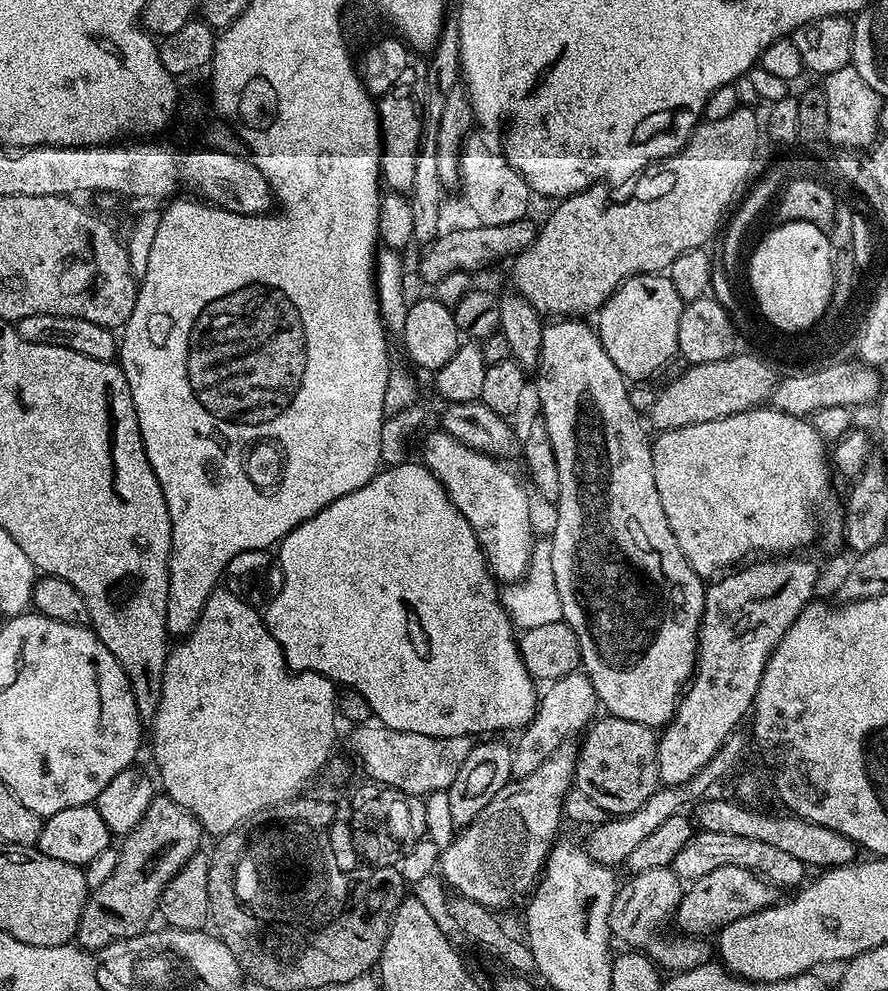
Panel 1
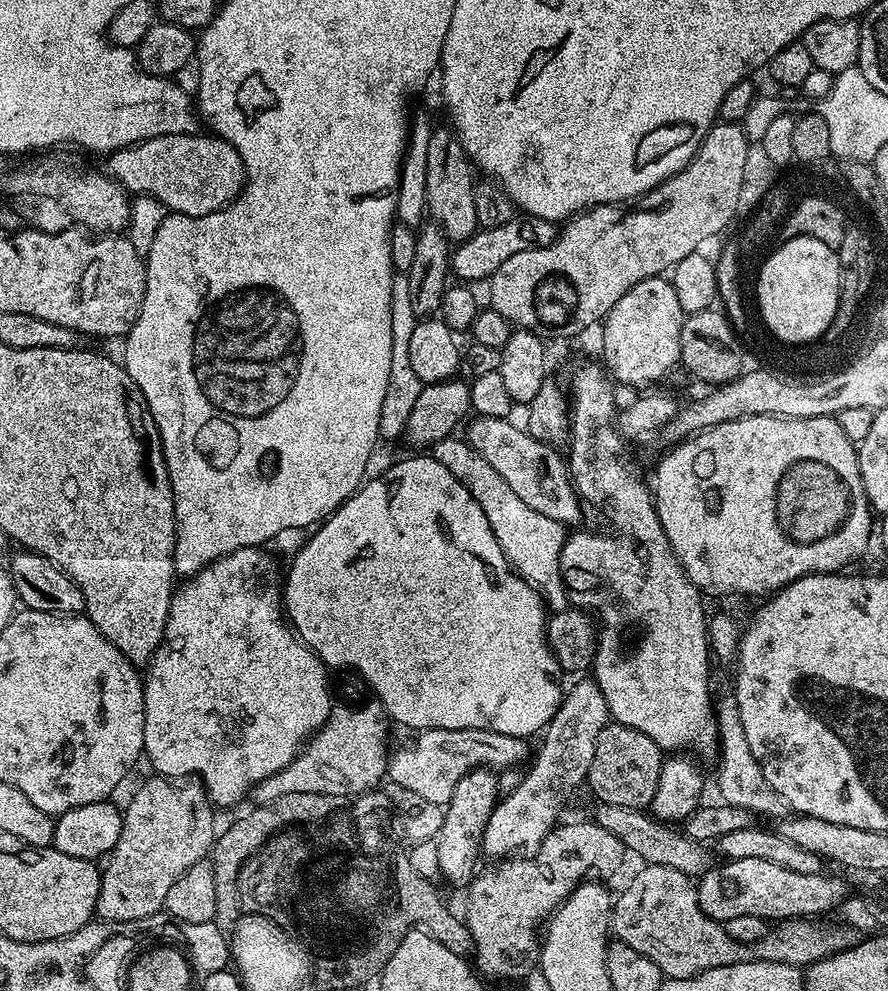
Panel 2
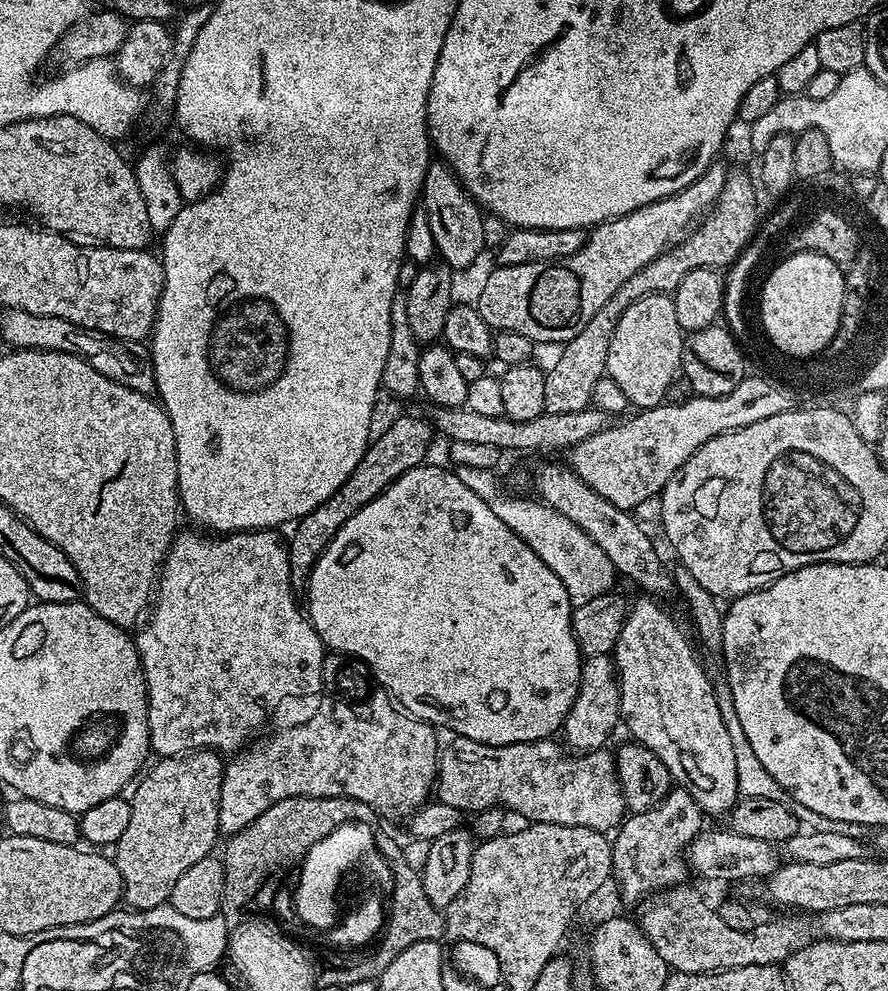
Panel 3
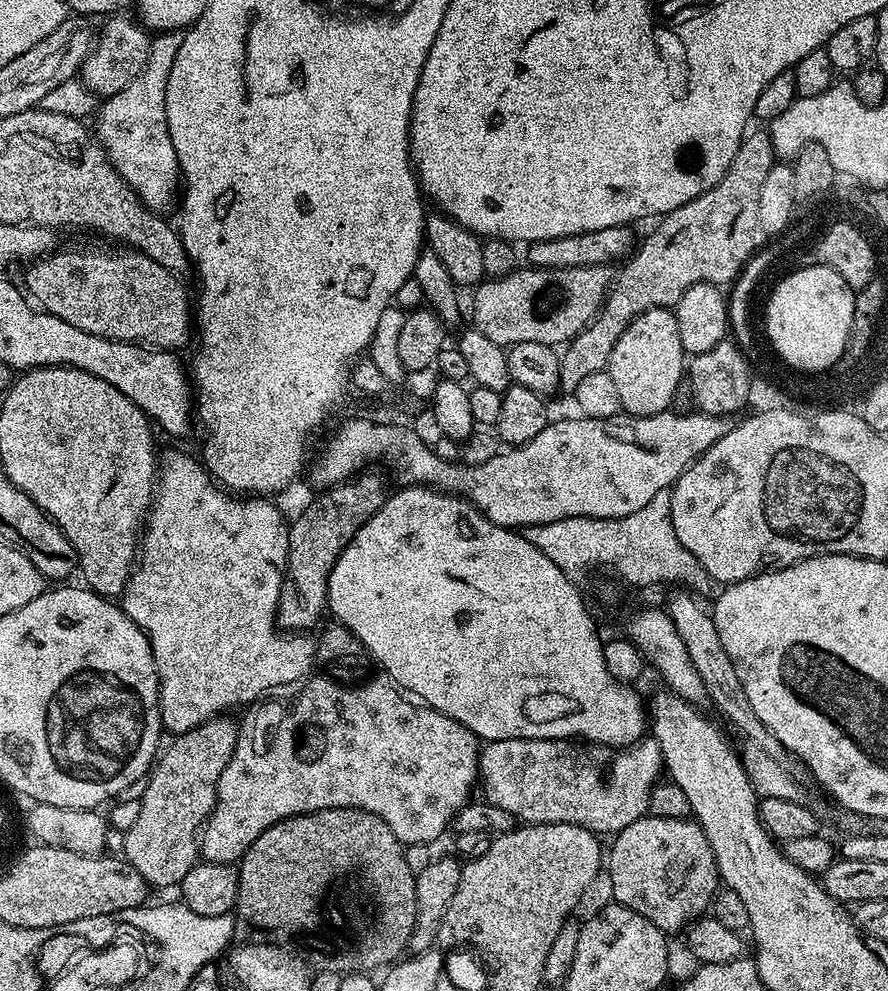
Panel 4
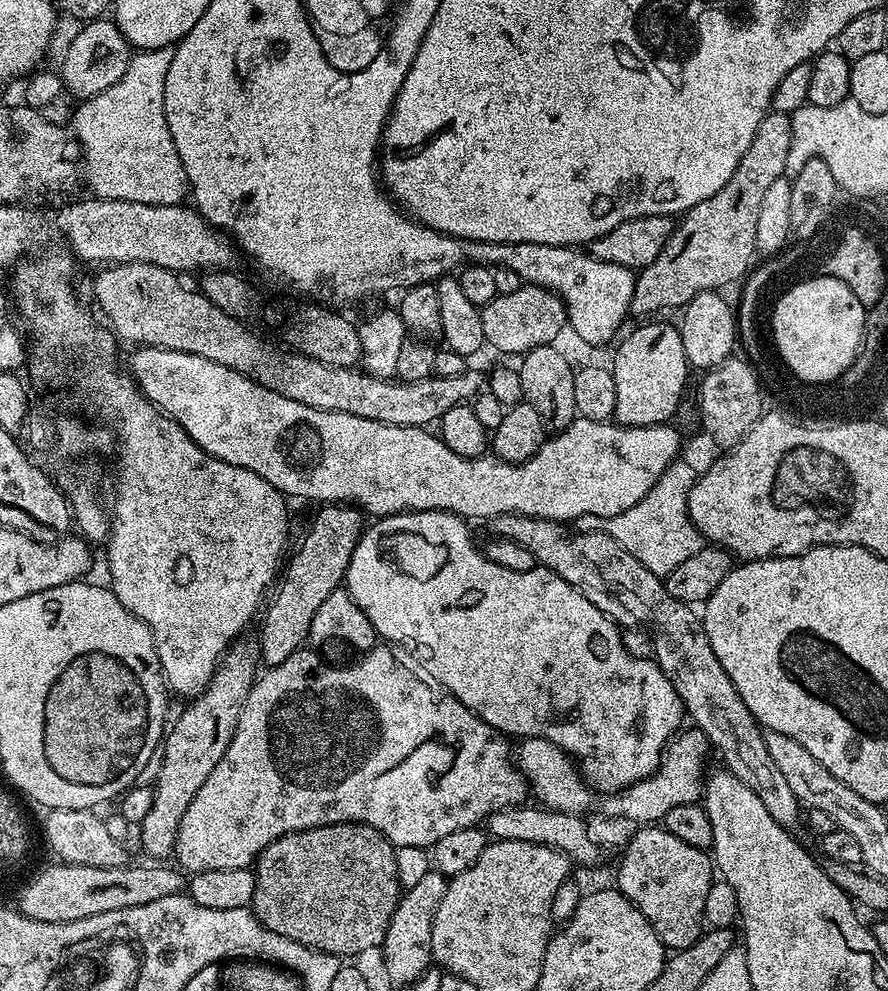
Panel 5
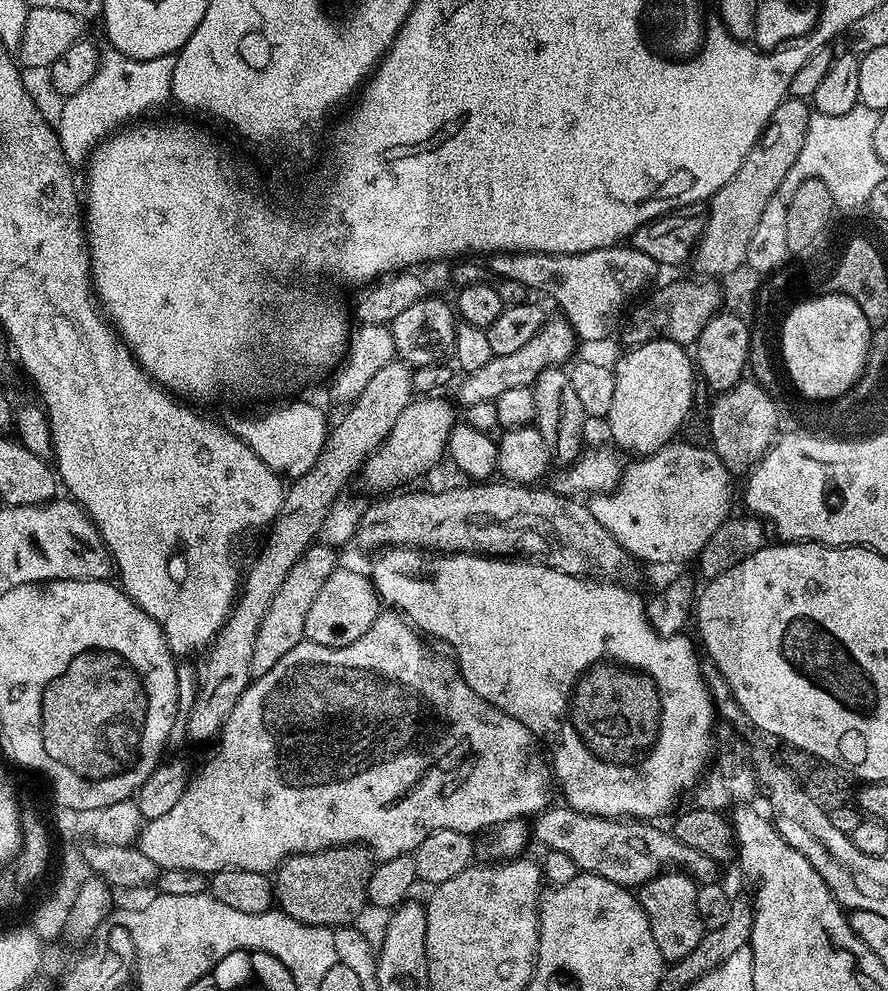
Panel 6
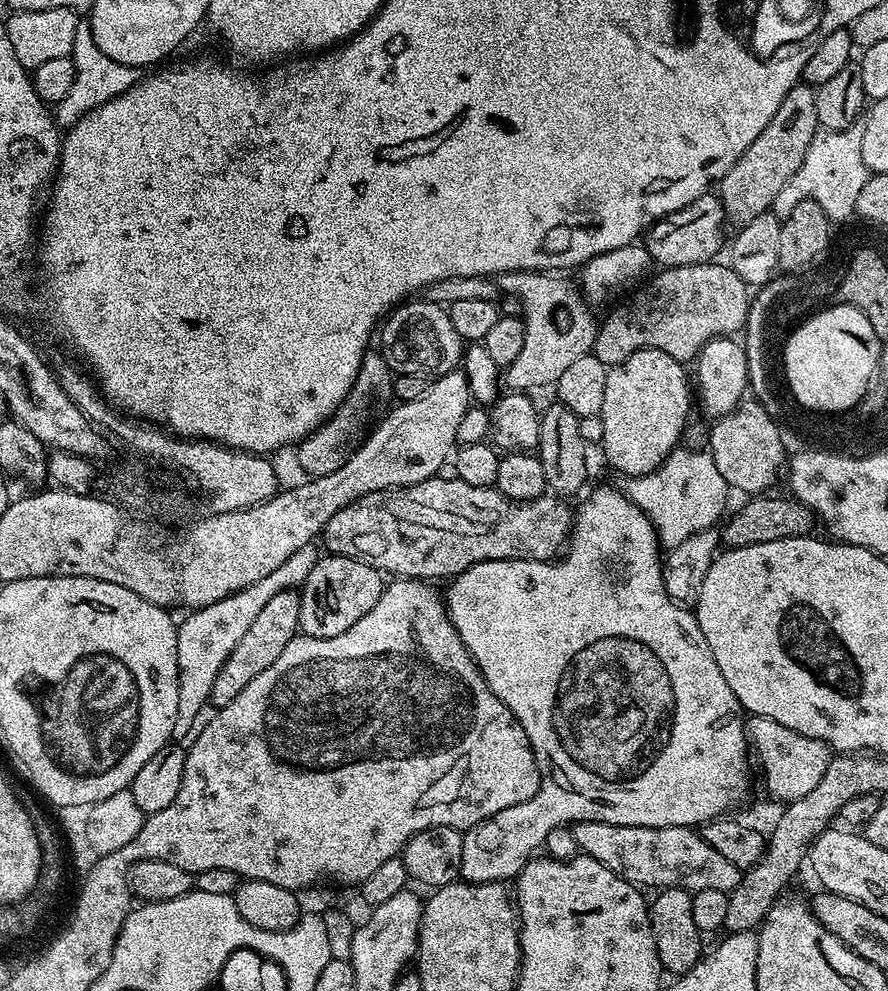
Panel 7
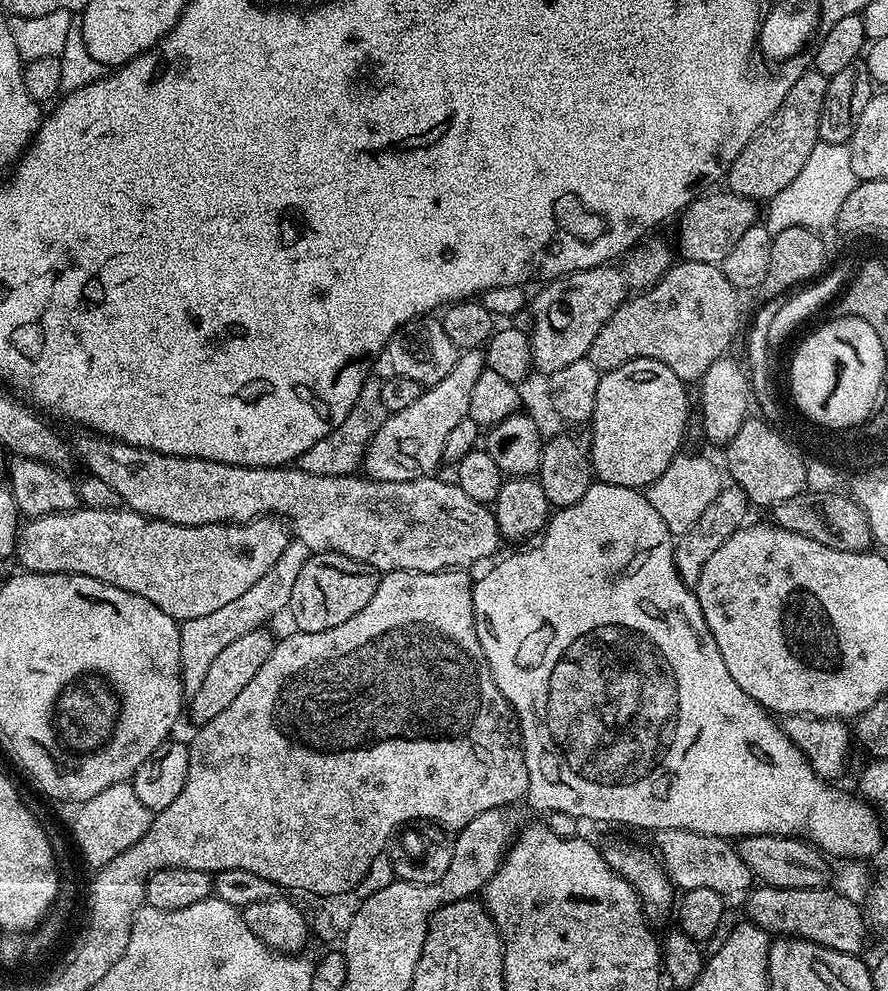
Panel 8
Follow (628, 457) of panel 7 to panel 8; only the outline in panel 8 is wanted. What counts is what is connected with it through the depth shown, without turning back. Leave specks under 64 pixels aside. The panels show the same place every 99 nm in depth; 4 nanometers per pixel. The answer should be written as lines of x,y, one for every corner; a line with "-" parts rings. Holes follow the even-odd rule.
650,358
628,360
622,366
601,375
590,419
590,459
592,471
599,483
644,490
662,478
666,466
670,466
672,459
681,451
684,427
688,424
688,392
684,388
687,388
685,381
680,380
678,374
670,370
670,366
662,366
662,362
654,362

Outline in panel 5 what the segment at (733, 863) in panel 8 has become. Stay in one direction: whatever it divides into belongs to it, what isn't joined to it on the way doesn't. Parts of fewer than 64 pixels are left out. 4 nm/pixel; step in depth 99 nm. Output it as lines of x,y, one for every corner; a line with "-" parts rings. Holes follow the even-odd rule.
531,804
513,805
511,808
504,808
496,811
488,817
486,828
493,839
506,841
534,842
535,845
544,845
547,848
558,850
562,855
567,856
573,865
595,865
601,863
602,849
590,840
587,833
587,823
579,815
574,813
555,812
543,806
530,806

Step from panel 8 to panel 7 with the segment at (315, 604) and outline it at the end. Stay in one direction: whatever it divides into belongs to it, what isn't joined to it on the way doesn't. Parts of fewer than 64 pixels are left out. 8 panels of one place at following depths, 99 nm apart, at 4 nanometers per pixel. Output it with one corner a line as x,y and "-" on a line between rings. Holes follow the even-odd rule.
321,555
302,585
299,631
314,638
338,638
338,634
346,634
346,630
350,630
350,626
354,626
362,614
374,610
374,602
382,598
385,587
386,580
379,568
372,568
366,562
355,560
353,556

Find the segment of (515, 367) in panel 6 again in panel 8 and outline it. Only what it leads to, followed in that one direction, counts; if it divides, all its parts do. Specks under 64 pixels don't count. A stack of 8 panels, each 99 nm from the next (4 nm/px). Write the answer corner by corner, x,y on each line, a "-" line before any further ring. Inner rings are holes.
651,240
633,248
619,262
600,264
584,272
572,272
569,276
561,276
559,280
551,281
547,286
541,287
544,289
534,296
530,304
530,309
536,318
536,326
531,332
530,339
532,363
537,373
540,371
551,374
564,366
569,366
572,362
585,359
598,330
602,330
602,326
611,318
614,310
618,310
618,306
622,306
633,294
639,294
651,288
672,267
674,257
671,250
662,241

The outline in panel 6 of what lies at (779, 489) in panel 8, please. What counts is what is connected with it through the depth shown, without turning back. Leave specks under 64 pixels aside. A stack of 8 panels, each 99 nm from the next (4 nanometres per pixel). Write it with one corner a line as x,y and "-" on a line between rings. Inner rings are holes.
741,378
732,388
715,397
708,412
708,432
712,435
710,447
729,473
747,473
778,435
776,404
764,388
765,385
755,379

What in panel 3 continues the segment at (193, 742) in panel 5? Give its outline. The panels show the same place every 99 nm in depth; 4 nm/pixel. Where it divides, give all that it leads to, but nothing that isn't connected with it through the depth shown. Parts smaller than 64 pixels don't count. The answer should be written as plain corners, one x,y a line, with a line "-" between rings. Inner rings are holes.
197,750
155,762
131,789
130,823
116,843
116,868
124,883
122,900
138,912
169,903
178,878
194,862
213,855
216,836
221,835
220,791
225,761
215,751

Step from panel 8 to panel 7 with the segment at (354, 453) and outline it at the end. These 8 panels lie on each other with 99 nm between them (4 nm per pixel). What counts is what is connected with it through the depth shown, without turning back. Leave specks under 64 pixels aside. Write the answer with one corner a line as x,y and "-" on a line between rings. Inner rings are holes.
369,350
364,353
362,366
358,370
358,378
354,378
354,386
350,394
344,399
344,405
330,417
321,428
316,429
307,440
300,441
296,452
296,464
305,472
305,477
315,478
334,474
345,462
353,447
352,439
356,435
361,435
360,427
364,424
364,415
368,412
368,407
375,402
376,396
384,396
392,392
393,373
388,364
384,361
383,355
379,351

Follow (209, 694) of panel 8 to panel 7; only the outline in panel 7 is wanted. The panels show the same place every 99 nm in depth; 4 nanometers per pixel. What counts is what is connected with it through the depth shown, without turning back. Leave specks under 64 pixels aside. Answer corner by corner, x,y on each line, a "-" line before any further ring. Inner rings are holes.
296,590
279,592
274,598
270,598
258,618
250,622
250,630
242,634
238,646
234,646
222,670
218,670
218,678
214,678
210,697
213,709
219,710
234,702
234,698
238,698
238,694
242,694
242,690
246,690
246,686
250,686
250,682
254,682
254,678
258,678
258,674
266,670
266,666
274,663
278,654
282,654
282,650
286,650
288,643
297,636
300,627
300,598
301,593

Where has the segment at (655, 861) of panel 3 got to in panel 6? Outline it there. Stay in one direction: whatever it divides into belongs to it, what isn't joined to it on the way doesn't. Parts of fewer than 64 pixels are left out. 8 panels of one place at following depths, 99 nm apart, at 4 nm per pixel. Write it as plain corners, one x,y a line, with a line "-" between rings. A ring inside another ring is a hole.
664,870
639,885
638,899
650,922
650,934
658,942
658,950
665,962
681,960
702,942
705,926
698,918
698,884
683,870

